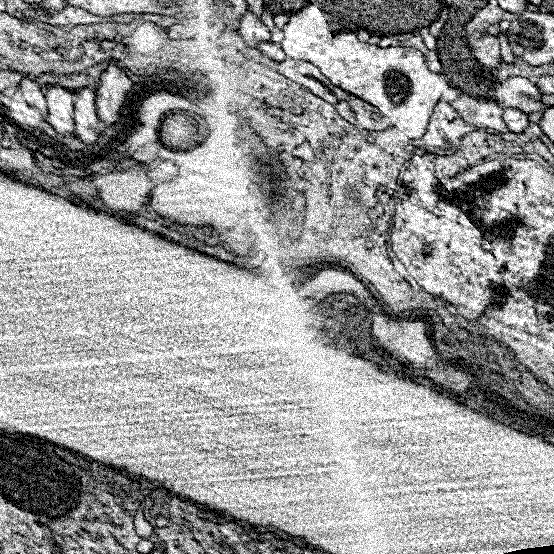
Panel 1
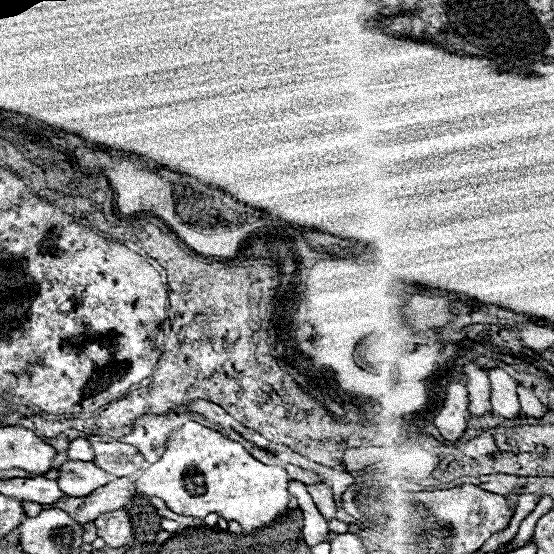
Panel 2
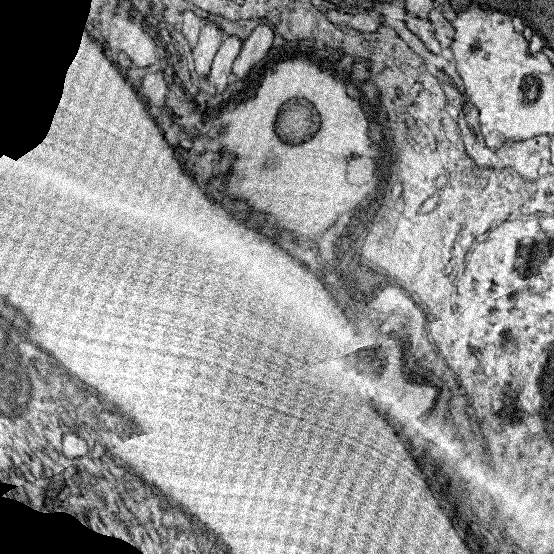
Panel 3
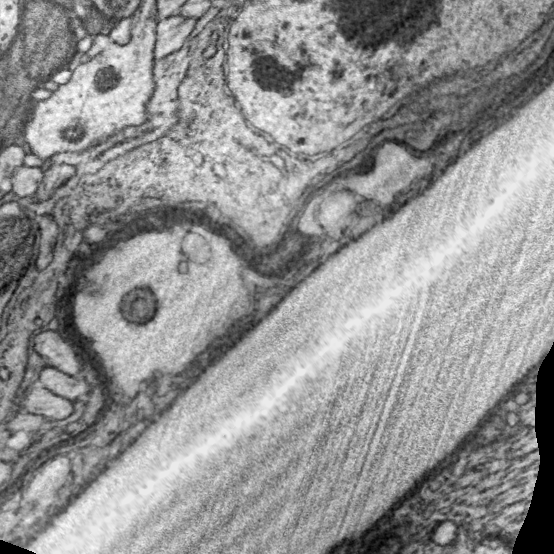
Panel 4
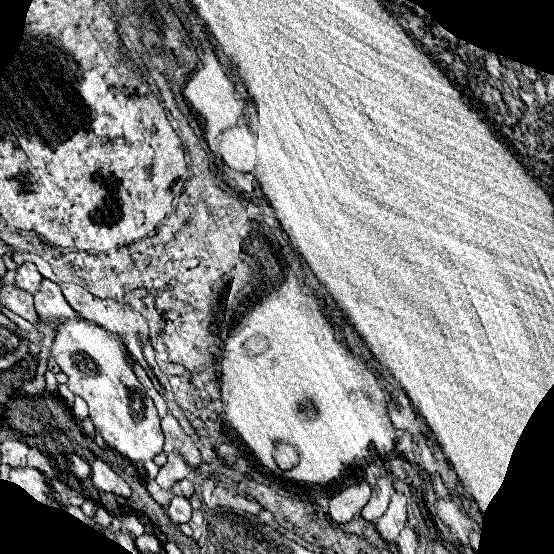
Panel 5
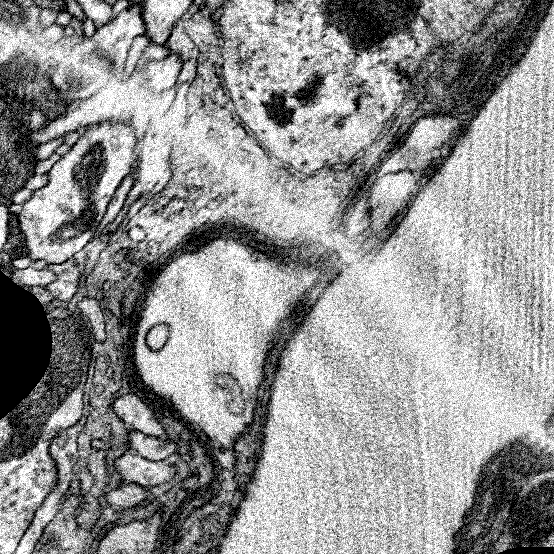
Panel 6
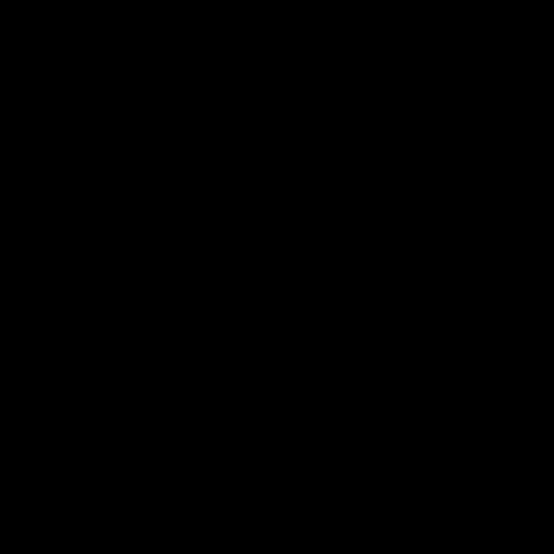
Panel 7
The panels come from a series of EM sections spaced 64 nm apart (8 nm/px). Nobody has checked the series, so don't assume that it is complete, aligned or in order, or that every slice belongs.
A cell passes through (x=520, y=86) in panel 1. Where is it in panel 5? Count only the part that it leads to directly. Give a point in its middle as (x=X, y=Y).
(x=18, y=301)

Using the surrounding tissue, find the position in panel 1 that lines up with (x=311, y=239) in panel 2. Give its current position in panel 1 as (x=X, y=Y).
(x=236, y=251)

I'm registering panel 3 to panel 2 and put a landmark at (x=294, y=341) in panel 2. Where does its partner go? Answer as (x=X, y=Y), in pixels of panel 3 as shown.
(x=368, y=165)

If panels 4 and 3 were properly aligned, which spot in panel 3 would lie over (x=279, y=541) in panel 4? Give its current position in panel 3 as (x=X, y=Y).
(x=51, y=272)

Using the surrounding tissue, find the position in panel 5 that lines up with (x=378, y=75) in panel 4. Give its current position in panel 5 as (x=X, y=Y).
(x=116, y=102)

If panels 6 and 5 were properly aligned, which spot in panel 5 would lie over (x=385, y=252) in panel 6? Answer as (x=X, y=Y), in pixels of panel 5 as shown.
(x=277, y=214)

